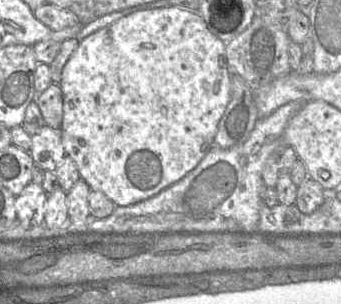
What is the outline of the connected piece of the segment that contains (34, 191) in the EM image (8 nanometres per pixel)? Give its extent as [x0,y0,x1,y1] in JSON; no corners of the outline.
[16,182,48,229]

